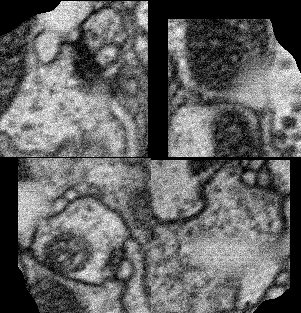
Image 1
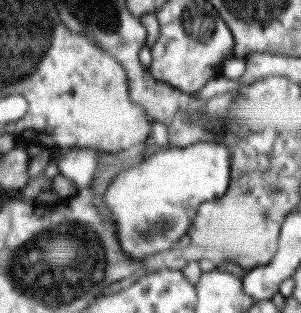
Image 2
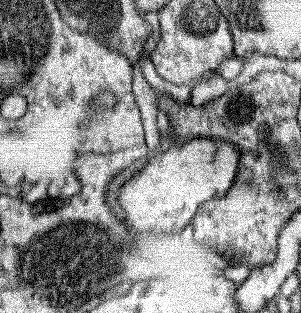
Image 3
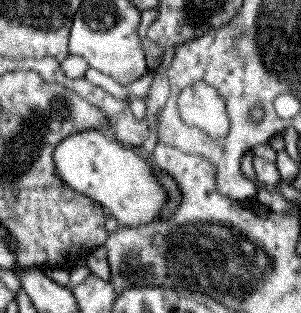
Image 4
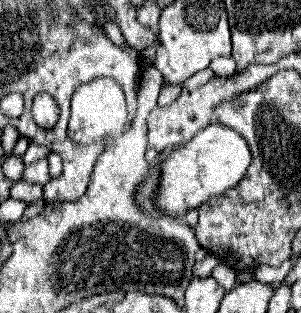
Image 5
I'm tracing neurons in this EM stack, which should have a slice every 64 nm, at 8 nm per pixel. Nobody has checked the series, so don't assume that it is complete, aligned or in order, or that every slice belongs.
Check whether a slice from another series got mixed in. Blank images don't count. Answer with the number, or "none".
none

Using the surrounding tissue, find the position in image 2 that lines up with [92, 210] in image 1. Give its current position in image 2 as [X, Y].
[168, 66]

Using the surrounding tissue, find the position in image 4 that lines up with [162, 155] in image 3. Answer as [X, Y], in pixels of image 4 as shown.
[138, 155]

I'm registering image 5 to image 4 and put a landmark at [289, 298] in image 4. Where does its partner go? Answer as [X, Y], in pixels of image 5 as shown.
[11, 298]

